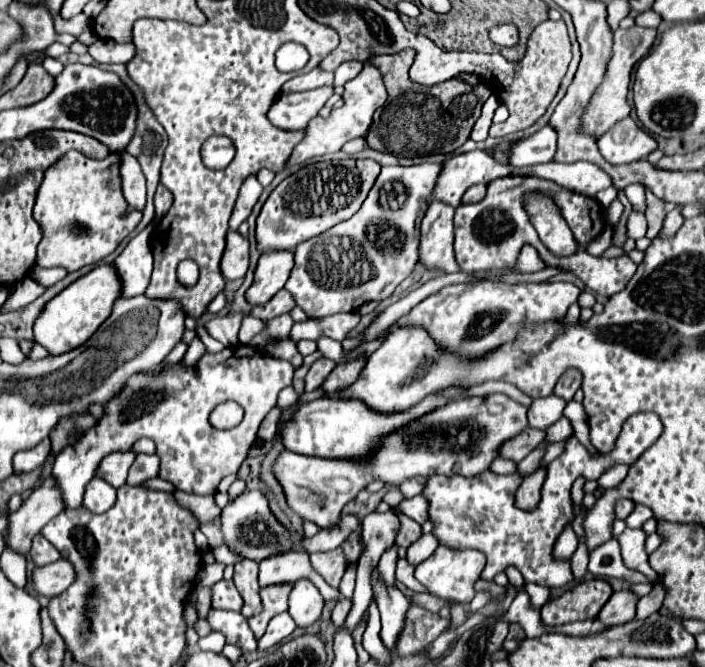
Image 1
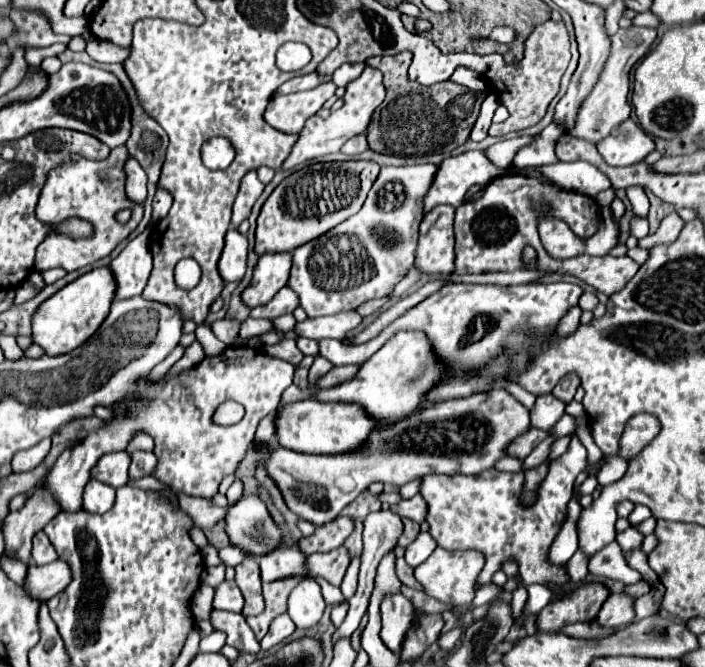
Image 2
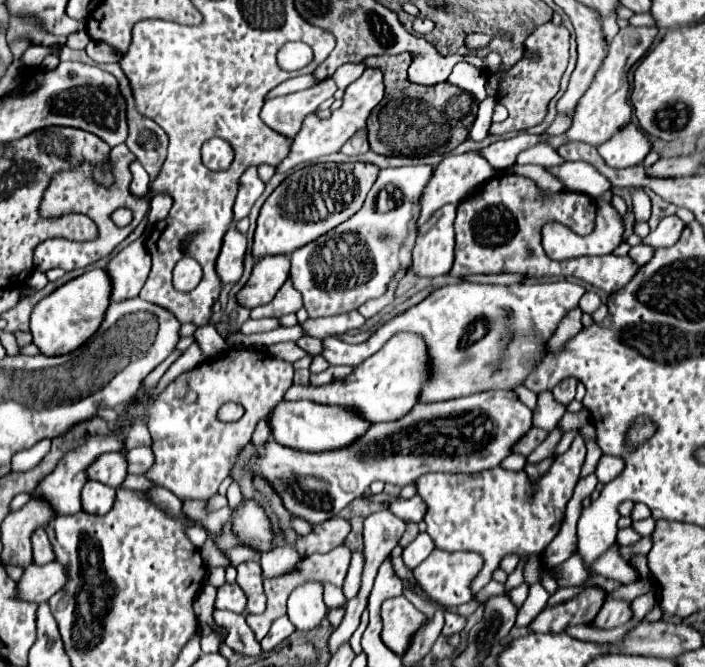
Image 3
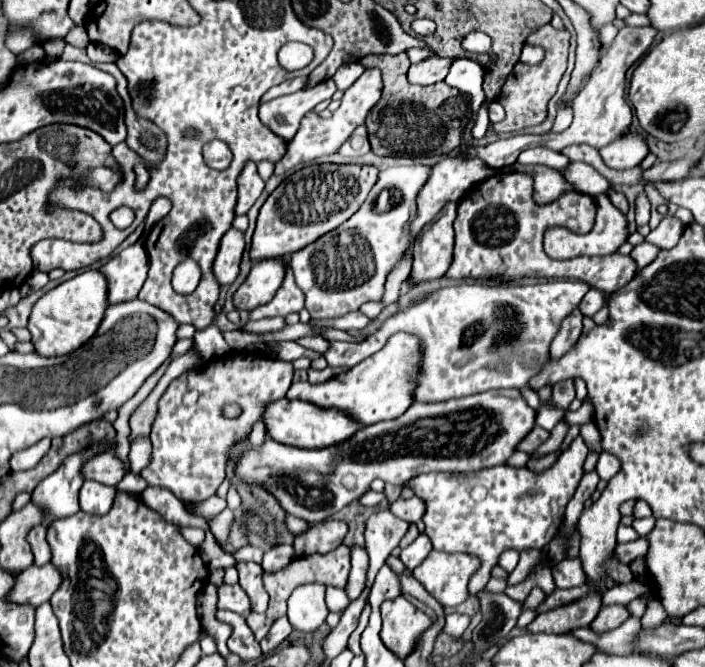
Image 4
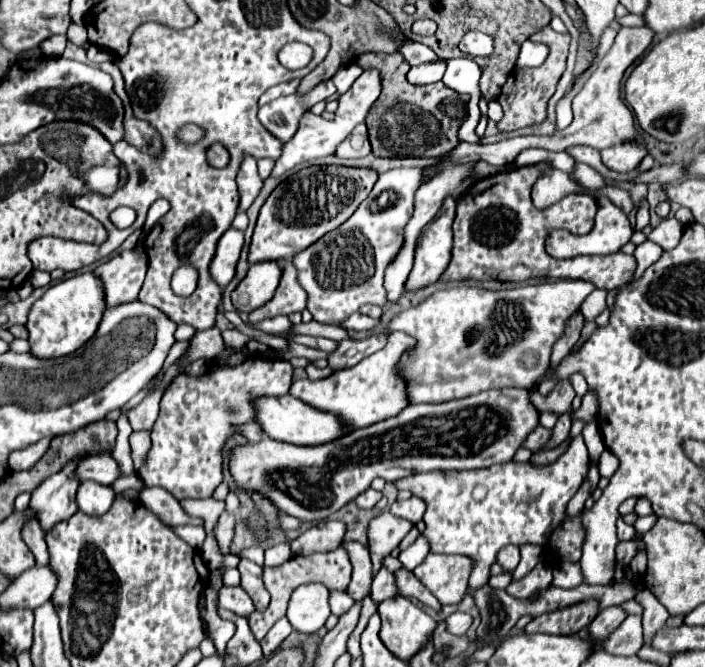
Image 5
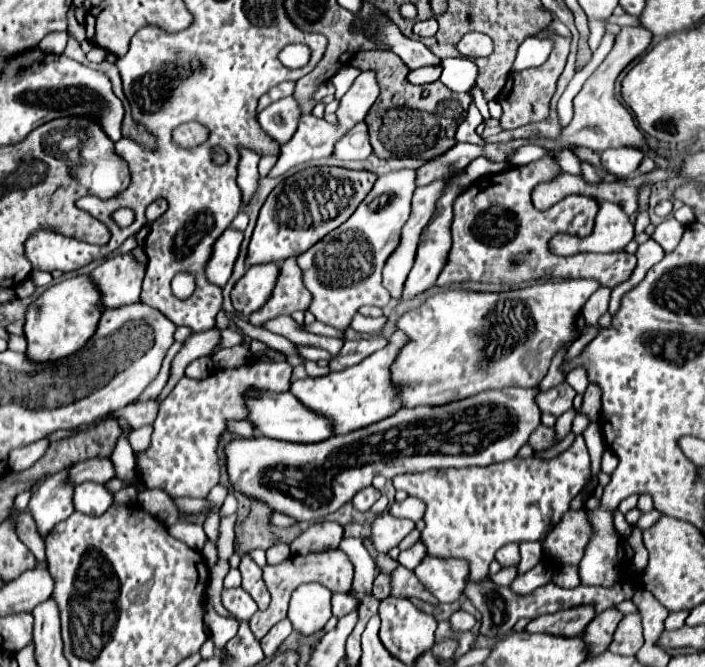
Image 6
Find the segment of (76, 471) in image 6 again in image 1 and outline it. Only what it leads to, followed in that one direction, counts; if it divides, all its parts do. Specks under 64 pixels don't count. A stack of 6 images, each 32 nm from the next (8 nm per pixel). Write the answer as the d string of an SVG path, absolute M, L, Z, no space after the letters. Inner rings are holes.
M112 452L106 458L102 458L102 462L98 464L96 476L114 488L120 488L126 484L126 476L132 460L134 460L134 452Z

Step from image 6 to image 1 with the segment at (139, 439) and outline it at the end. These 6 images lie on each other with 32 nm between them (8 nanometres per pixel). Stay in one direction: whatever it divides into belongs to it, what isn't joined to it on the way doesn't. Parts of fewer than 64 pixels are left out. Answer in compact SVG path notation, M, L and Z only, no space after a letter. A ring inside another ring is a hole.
M138 452L134 464L130 466L128 484L130 484L130 486L138 486L140 482L144 482L144 480L148 480L148 478L154 478L154 476L158 474L158 464L160 464L158 456Z

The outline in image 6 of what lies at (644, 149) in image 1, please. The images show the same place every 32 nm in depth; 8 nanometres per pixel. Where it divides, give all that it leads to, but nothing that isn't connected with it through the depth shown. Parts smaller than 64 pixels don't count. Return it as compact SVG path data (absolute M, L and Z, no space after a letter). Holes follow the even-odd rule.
M610 148L604 150L600 156L602 166L608 170L608 174L616 178L628 178L634 174L644 158L644 152L638 148Z

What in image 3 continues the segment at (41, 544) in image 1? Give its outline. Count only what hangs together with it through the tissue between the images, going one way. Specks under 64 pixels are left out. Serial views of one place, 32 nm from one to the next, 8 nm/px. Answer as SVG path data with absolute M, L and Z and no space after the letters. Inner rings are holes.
M36 528L36 532L32 532L30 540L32 540L34 562L36 562L38 566L48 564L48 562L54 560L54 552L52 552L52 546L50 546L50 542L48 542L48 536L46 536L46 530L44 530L44 528Z

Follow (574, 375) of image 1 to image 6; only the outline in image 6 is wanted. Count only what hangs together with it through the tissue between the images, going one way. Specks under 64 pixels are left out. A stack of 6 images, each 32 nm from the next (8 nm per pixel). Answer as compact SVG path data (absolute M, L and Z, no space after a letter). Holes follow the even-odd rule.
M560 384L560 386L554 386L546 392L540 392L536 396L536 402L540 406L542 412L550 412L554 416L560 416L564 414L566 410L572 408L572 400L576 396L576 392L570 384Z

